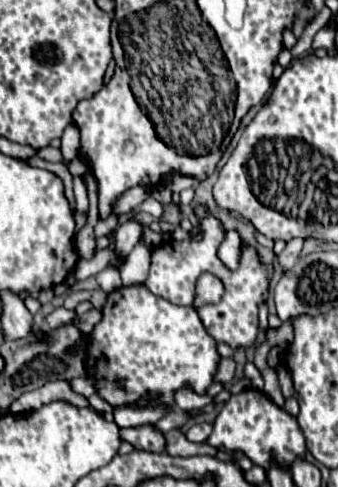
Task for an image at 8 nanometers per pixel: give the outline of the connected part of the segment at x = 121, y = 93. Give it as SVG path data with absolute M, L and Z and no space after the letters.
M113 56L115 58L115 74L107 86L103 86L95 96L81 100L71 114L73 124L79 128L81 134L81 150L85 156L85 162L89 170L93 172L95 180L99 178L99 218L105 220L113 212L113 204L119 200L119 196L141 184L141 186L161 186L165 184L165 178L169 172L179 172L193 176L197 180L207 178L215 164L219 162L222 151L210 152L205 156L179 156L173 148L167 148L159 136L155 136L155 126L151 120L147 120L147 114L135 104L135 96L131 96L131 88L125 80L123 70L123 58L125 56Z

